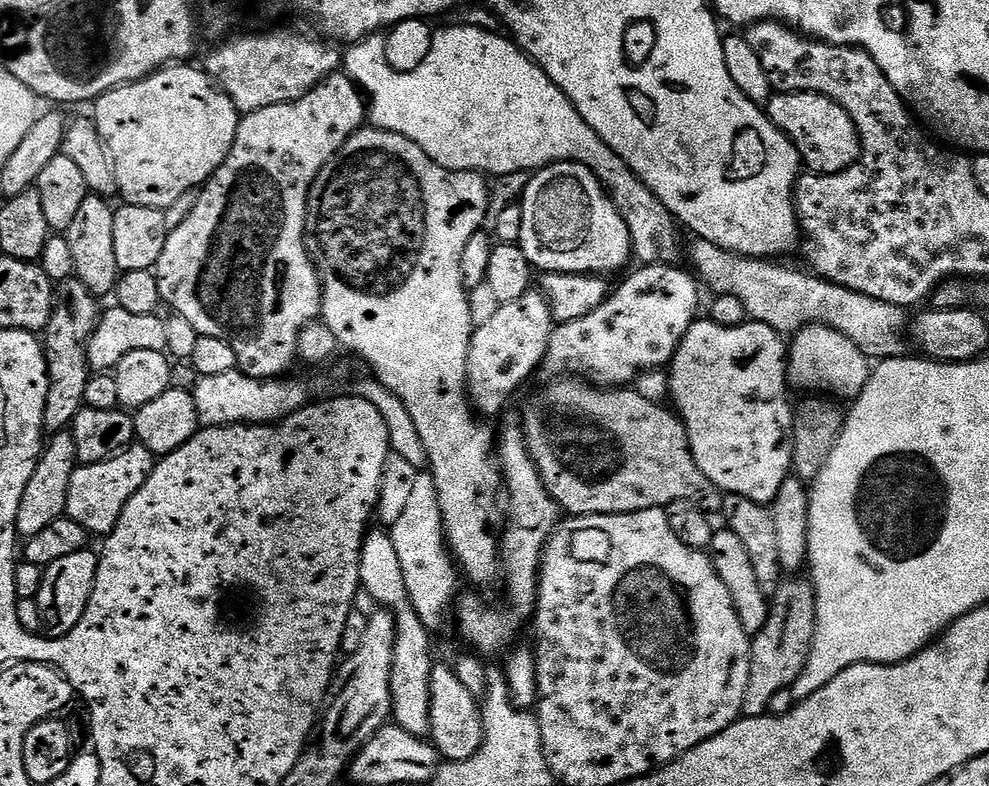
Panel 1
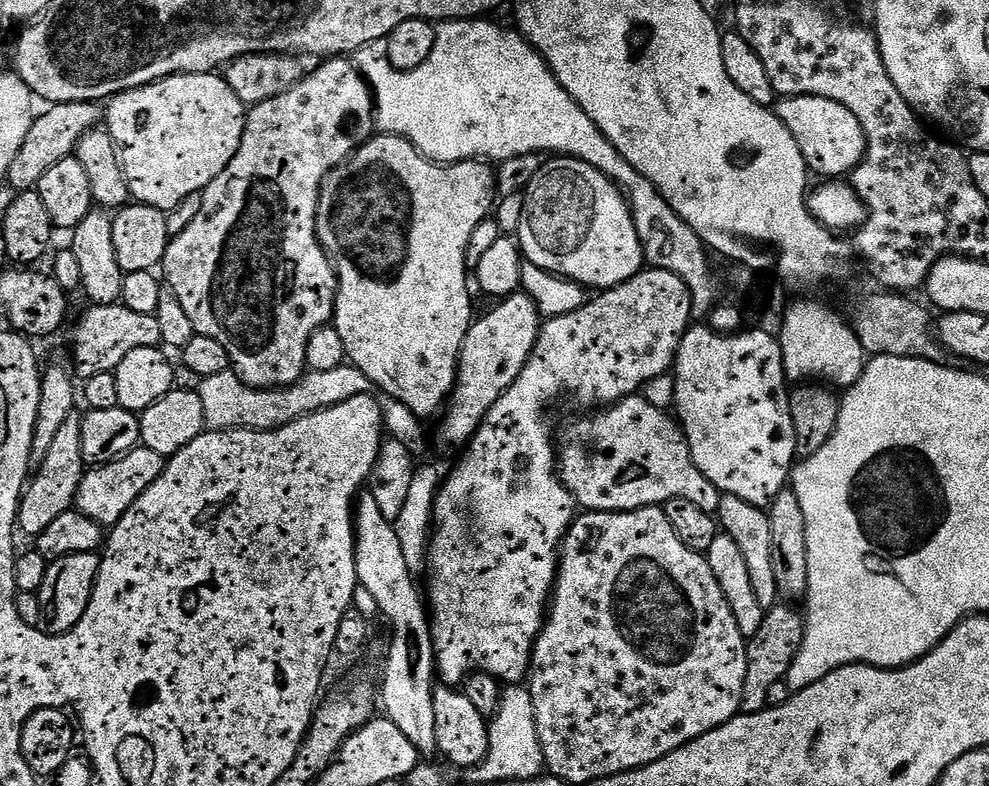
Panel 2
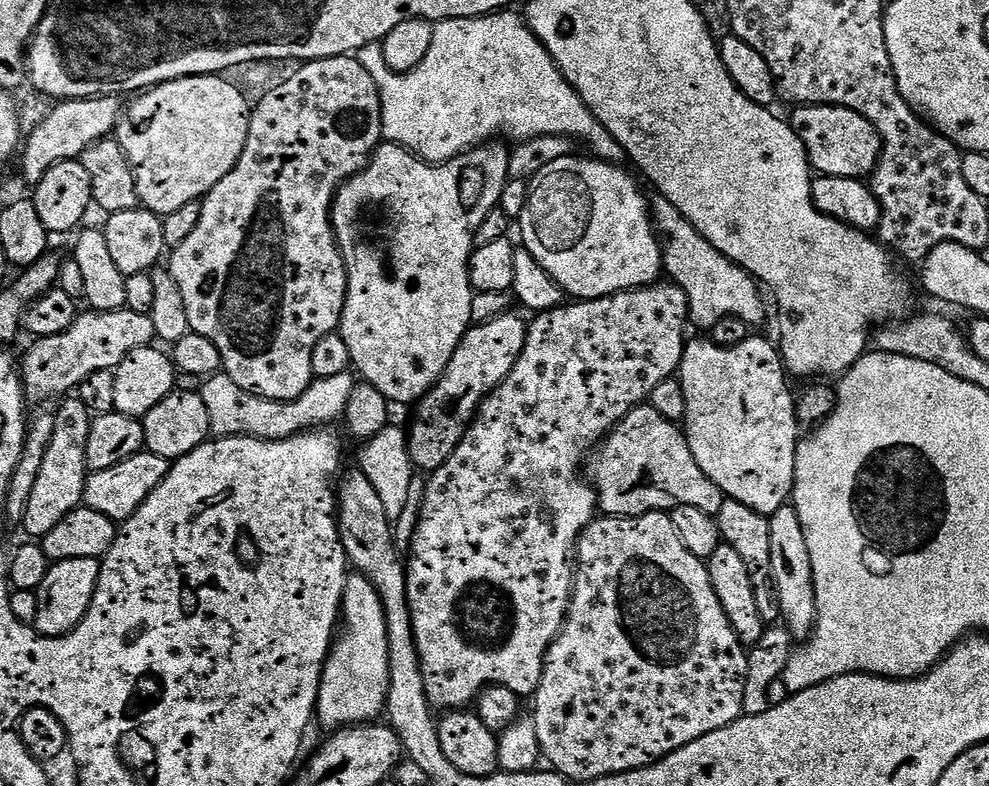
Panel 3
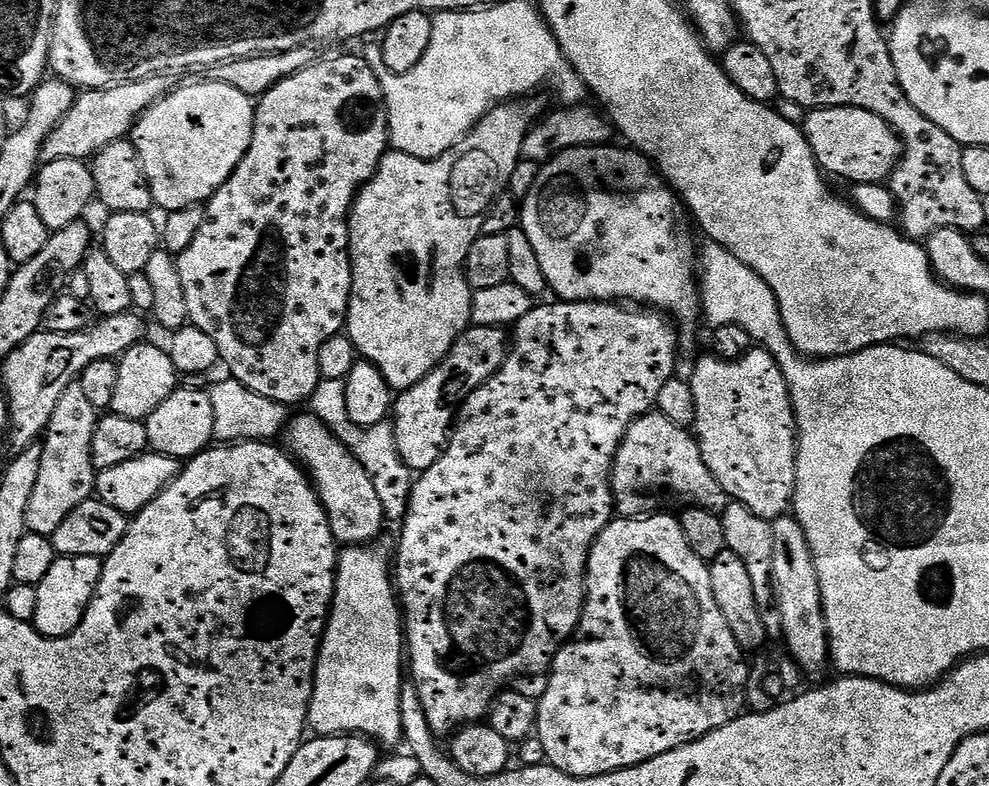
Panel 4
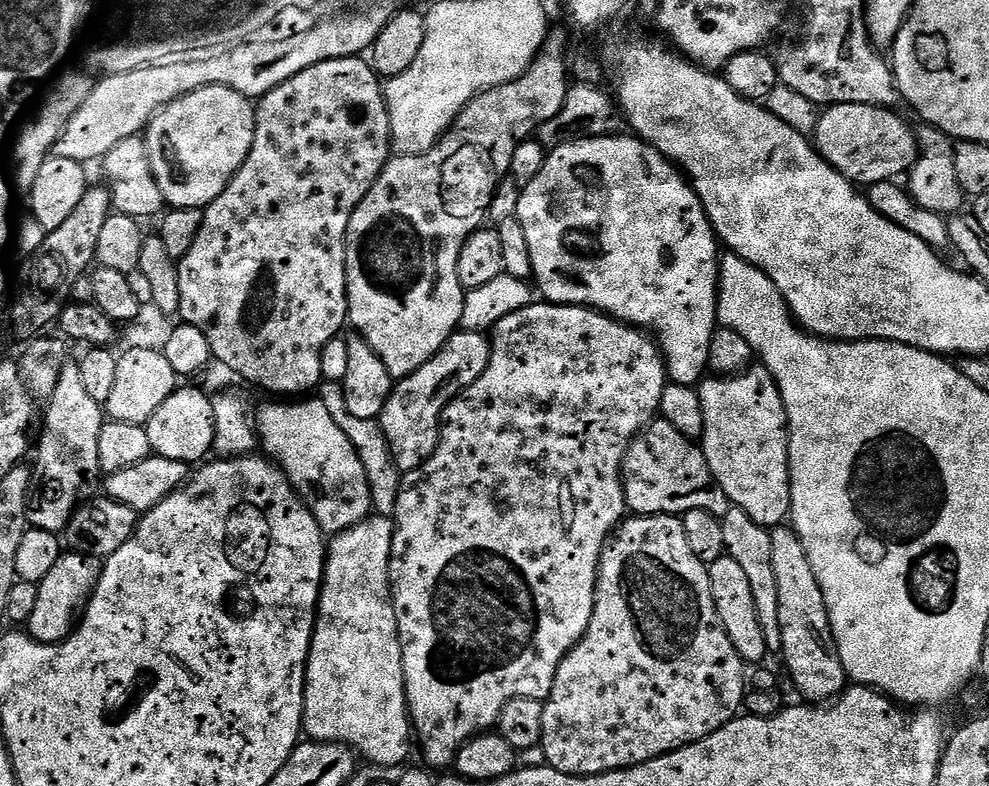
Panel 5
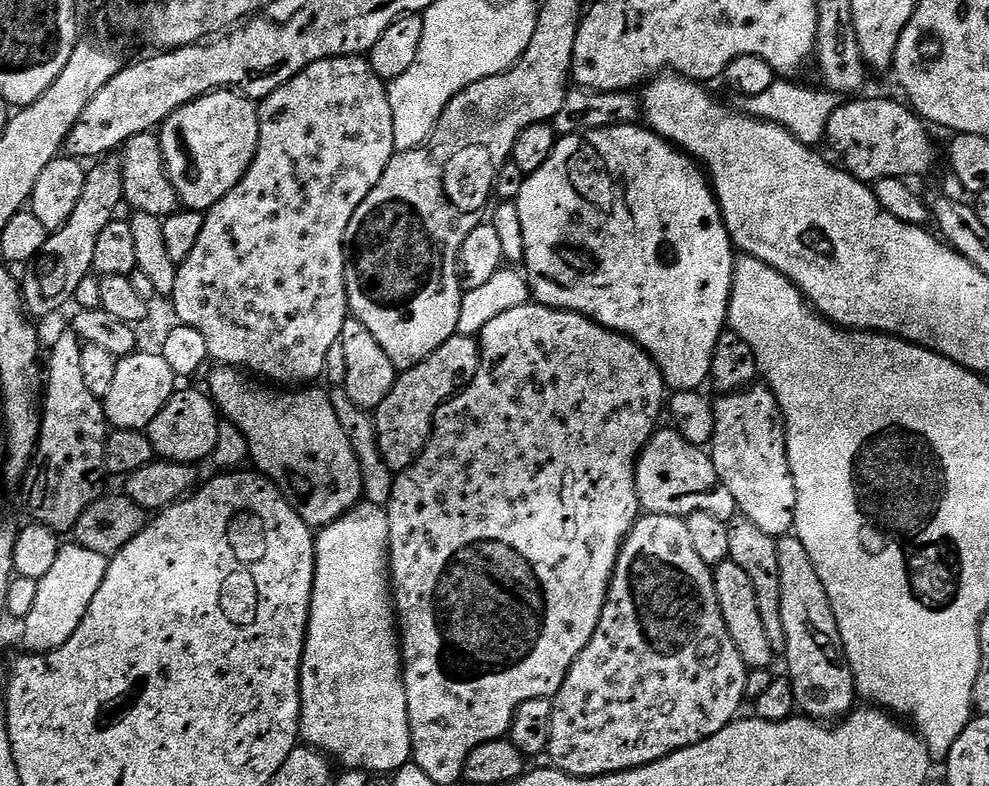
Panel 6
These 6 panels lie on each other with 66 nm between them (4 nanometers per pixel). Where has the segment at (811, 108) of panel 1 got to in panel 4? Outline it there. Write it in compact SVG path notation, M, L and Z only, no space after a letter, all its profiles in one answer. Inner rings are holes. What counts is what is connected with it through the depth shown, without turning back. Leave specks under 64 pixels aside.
M861 108L811 109L802 121L802 131L821 169L829 177L848 180L849 185L884 184L904 153L899 134L878 114Z

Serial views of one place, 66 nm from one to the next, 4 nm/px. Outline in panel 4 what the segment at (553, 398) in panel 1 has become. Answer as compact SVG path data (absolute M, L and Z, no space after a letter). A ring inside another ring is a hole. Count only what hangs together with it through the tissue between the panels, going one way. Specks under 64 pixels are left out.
M650 411L644 416L633 420L624 435L624 441L620 449L616 451L616 460L612 464L612 499L614 508L621 517L639 518L649 514L659 513L661 510L668 510L671 504L679 506L691 506L694 508L705 508L711 512L723 514L730 503L730 497L726 490L710 474L710 466L702 458L700 442L689 429L682 426L674 426L670 418L666 418L658 411Z

